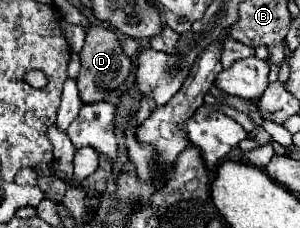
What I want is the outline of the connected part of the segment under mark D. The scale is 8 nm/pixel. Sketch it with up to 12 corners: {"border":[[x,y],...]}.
{"border":[[88,27],[77,78],[83,104],[123,84],[131,60],[117,34]]}

